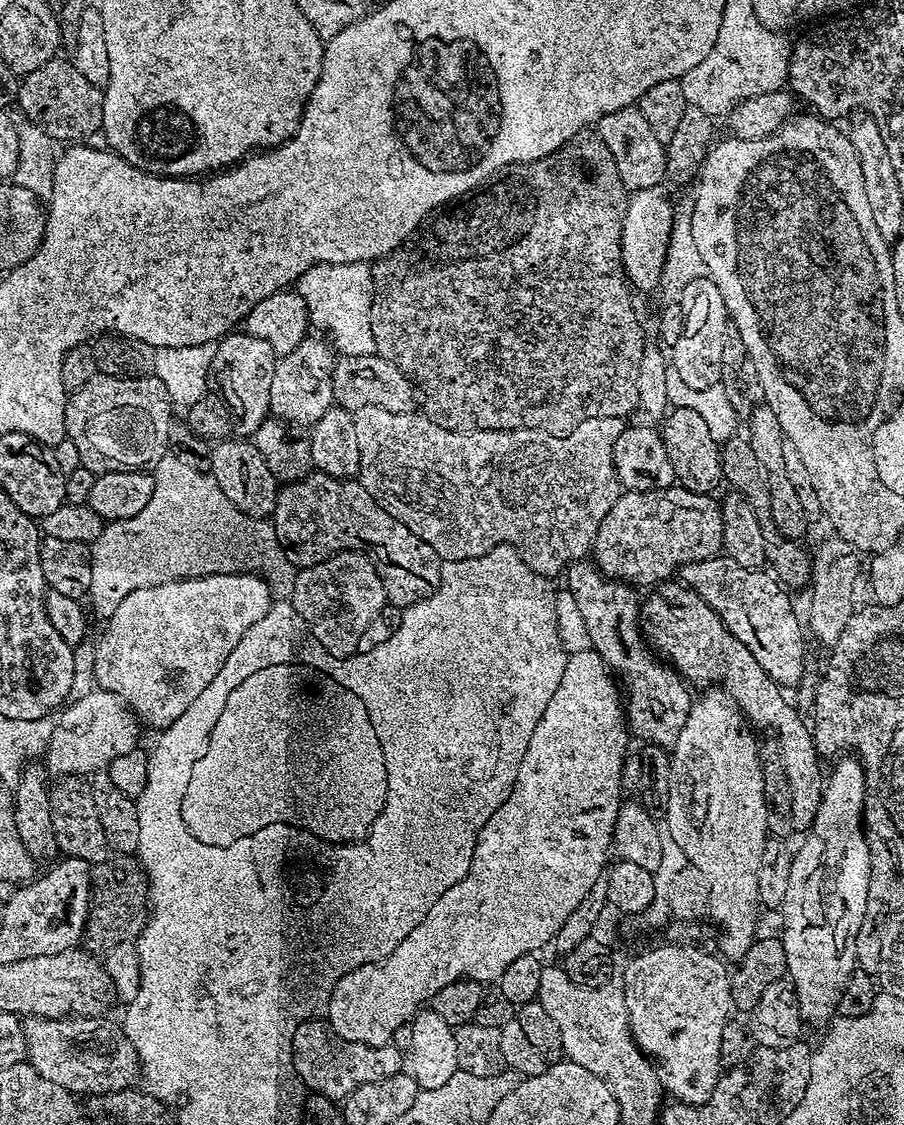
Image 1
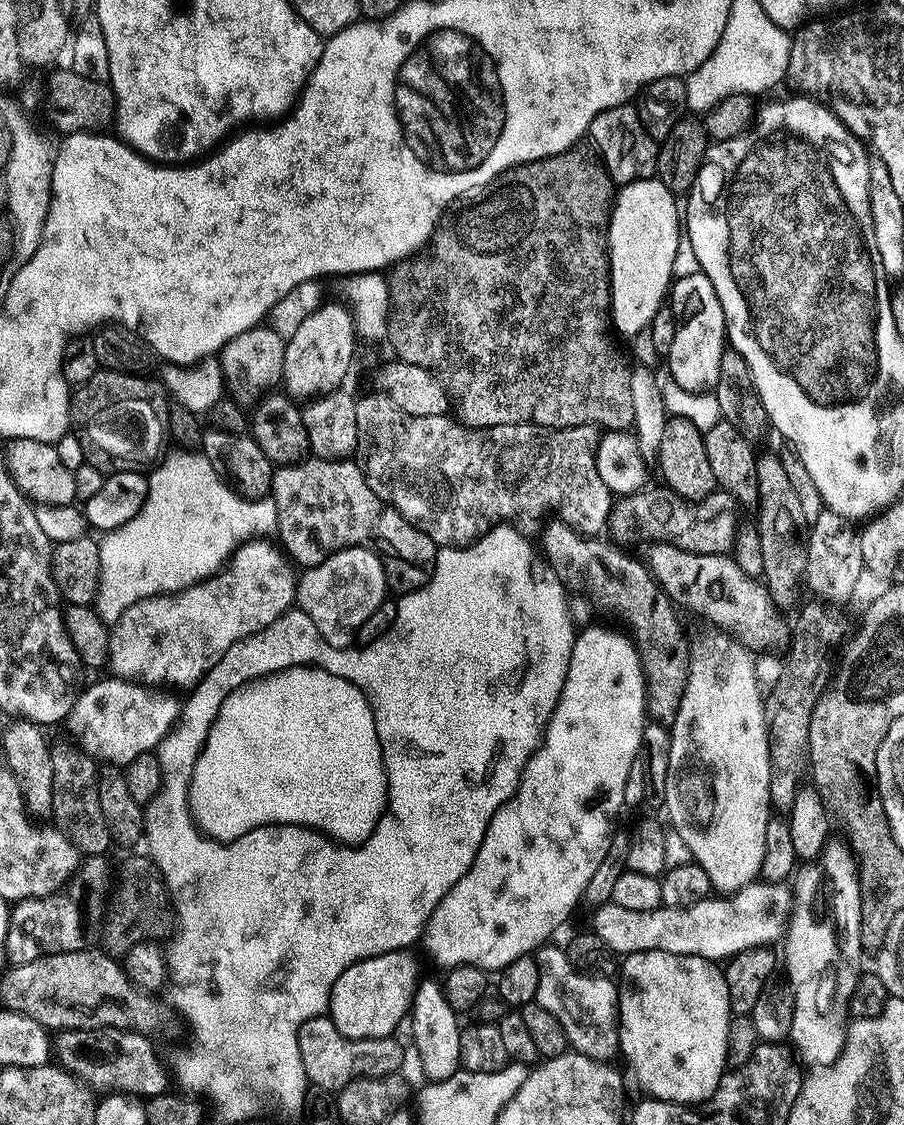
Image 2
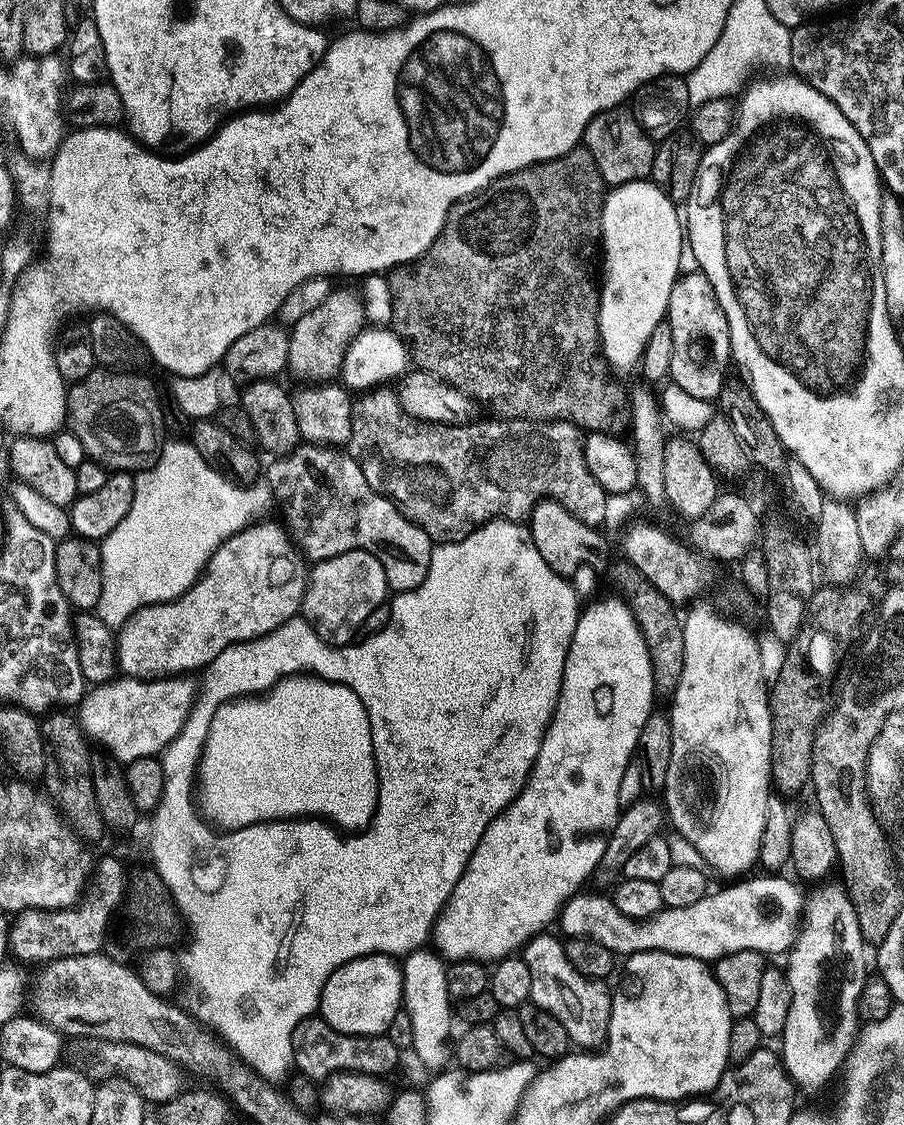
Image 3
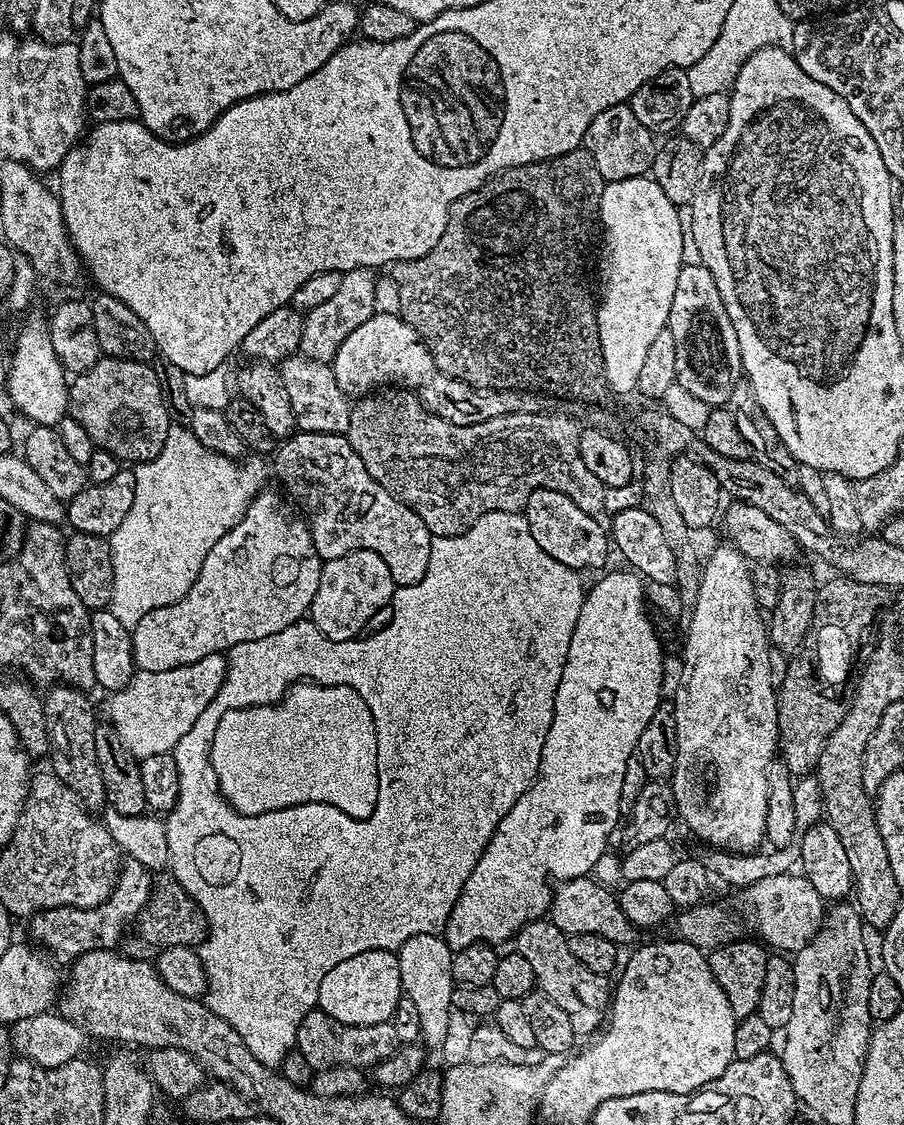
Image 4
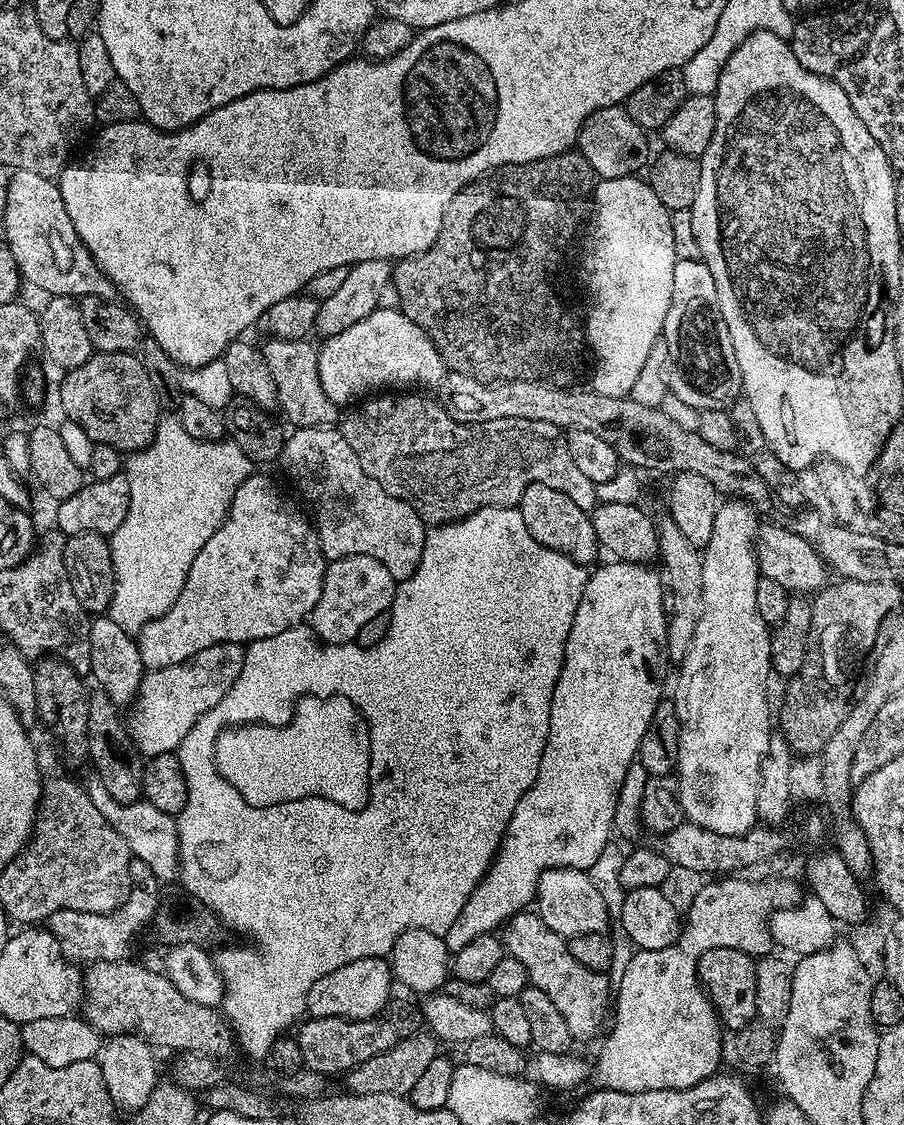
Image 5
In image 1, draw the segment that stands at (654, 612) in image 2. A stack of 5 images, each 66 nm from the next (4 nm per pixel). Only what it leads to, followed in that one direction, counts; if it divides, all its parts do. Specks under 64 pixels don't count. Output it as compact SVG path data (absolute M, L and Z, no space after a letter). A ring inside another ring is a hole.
M588 558L569 564L567 576L566 588L573 593L580 607L589 630L591 647L607 661L609 669L624 675L629 729L649 744L675 745L694 703L693 689L671 664L650 647L642 631L642 600L639 595L636 597L632 589L635 587L623 580L605 576Z

